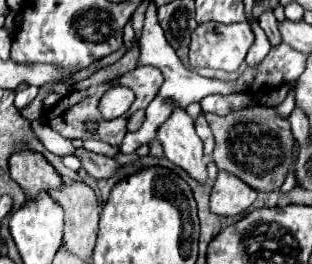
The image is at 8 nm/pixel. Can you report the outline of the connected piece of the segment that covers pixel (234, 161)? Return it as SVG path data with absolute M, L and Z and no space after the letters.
M249 106L227 116L205 114L205 118L215 136L213 160L219 170L235 174L255 190L281 188L291 166L293 148L293 134L285 118L281 118L273 108L267 106Z

